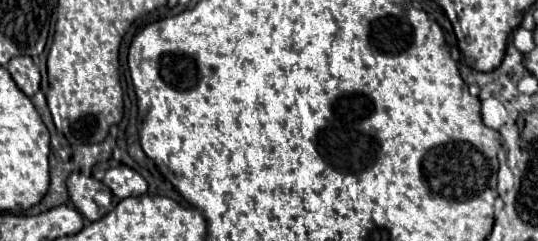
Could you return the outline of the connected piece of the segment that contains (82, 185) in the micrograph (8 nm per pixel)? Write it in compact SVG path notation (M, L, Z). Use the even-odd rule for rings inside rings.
M73 172L67 180L67 188L69 188L69 196L71 196L71 202L75 204L75 208L89 220L99 220L101 216L107 214L107 208L101 208L95 204L95 194L99 190L107 190L103 182L95 180L95 178L87 178L79 172Z

